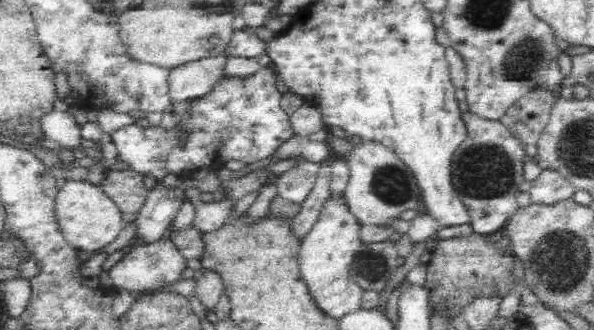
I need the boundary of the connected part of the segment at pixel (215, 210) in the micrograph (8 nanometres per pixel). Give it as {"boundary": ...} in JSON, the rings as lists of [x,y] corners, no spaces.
{"boundary":[[[190,192],[190,198],[192,198],[192,203],[196,204],[195,217],[192,224],[202,233],[222,228],[228,222],[228,218],[232,217],[233,208],[237,202],[237,200],[224,198],[219,202],[206,204],[196,198],[196,192]]]}

